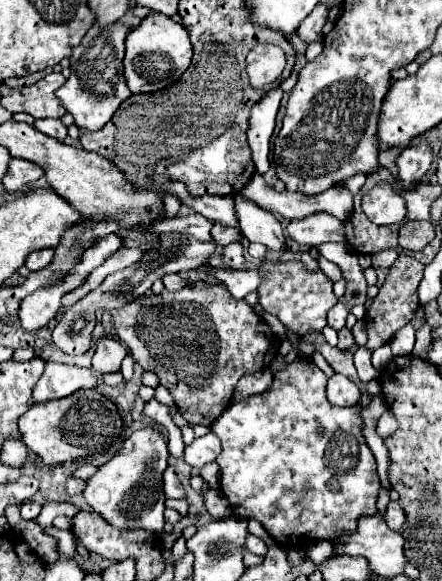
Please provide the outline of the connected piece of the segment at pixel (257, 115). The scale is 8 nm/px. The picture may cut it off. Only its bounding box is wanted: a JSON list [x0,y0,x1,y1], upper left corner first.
[248,97,282,173]

